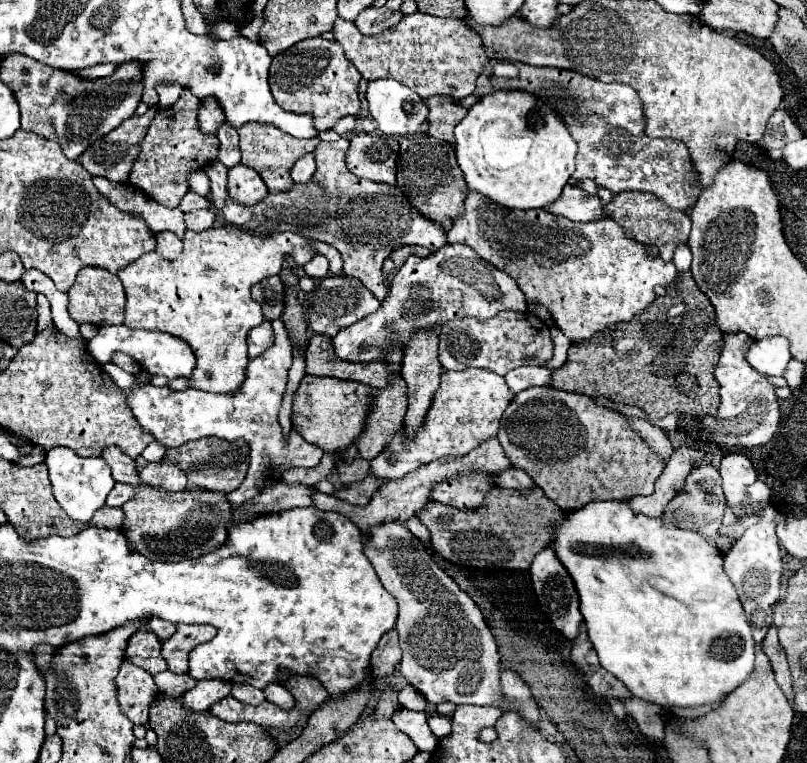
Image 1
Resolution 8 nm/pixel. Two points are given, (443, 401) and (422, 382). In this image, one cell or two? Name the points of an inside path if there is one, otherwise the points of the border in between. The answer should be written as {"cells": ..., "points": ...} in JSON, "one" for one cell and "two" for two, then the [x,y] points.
{"cells":"two","points":[[404,430],[406,438],[410,439],[423,427],[429,407],[431,407],[432,398],[440,387],[440,378],[444,370]]}

